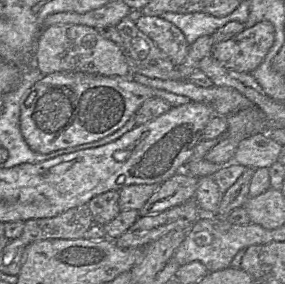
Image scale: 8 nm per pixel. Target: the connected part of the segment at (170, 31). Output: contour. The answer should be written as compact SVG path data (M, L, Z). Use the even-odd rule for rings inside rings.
M141 16L137 27L162 50L175 66L181 65L188 54L189 44L182 31L160 16Z

